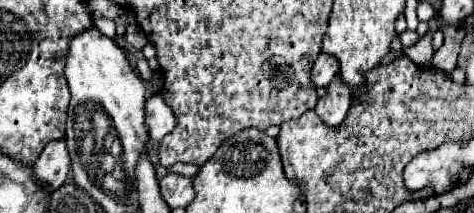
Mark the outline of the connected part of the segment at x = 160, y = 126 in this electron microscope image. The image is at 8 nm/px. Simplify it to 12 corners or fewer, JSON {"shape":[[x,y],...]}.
{"shape":[[162,94],[146,100],[150,138],[160,142],[176,126]]}

